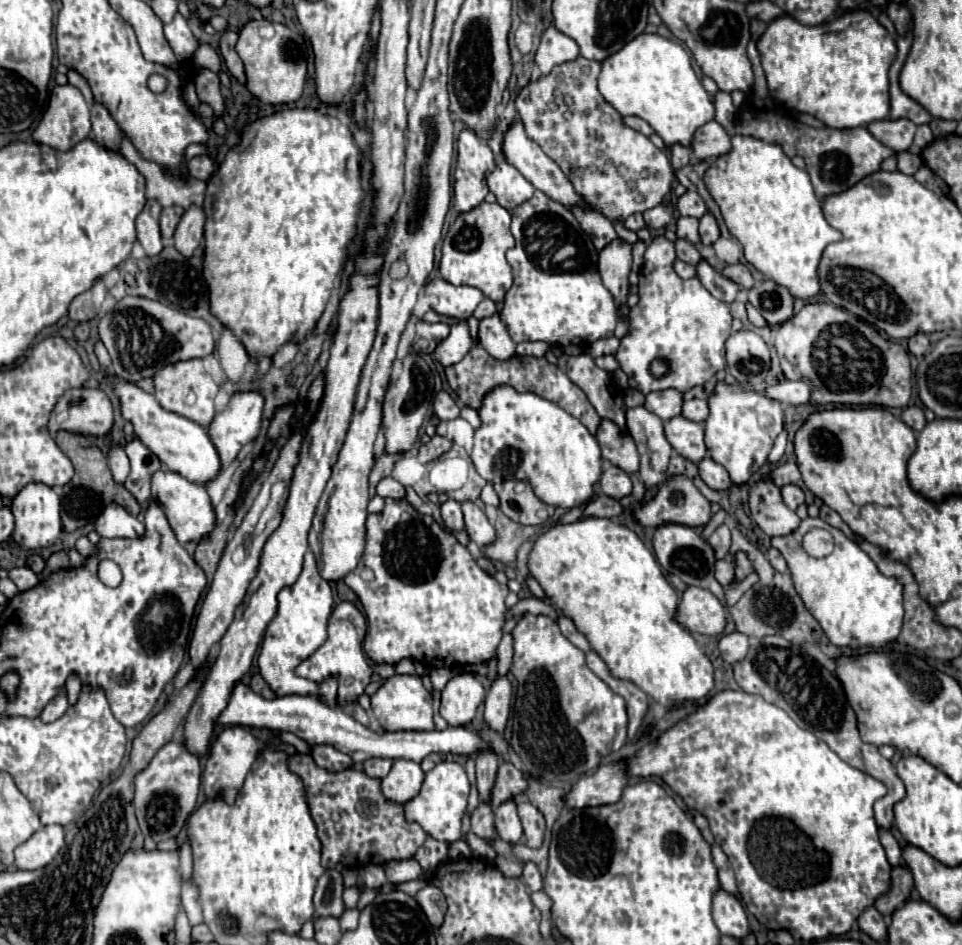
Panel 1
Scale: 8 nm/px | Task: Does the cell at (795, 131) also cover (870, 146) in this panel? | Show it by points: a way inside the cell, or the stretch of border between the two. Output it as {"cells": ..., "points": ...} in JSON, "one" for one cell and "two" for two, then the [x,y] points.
{"cells":"one","points":[[823,138],[828,144],[842,147]]}

